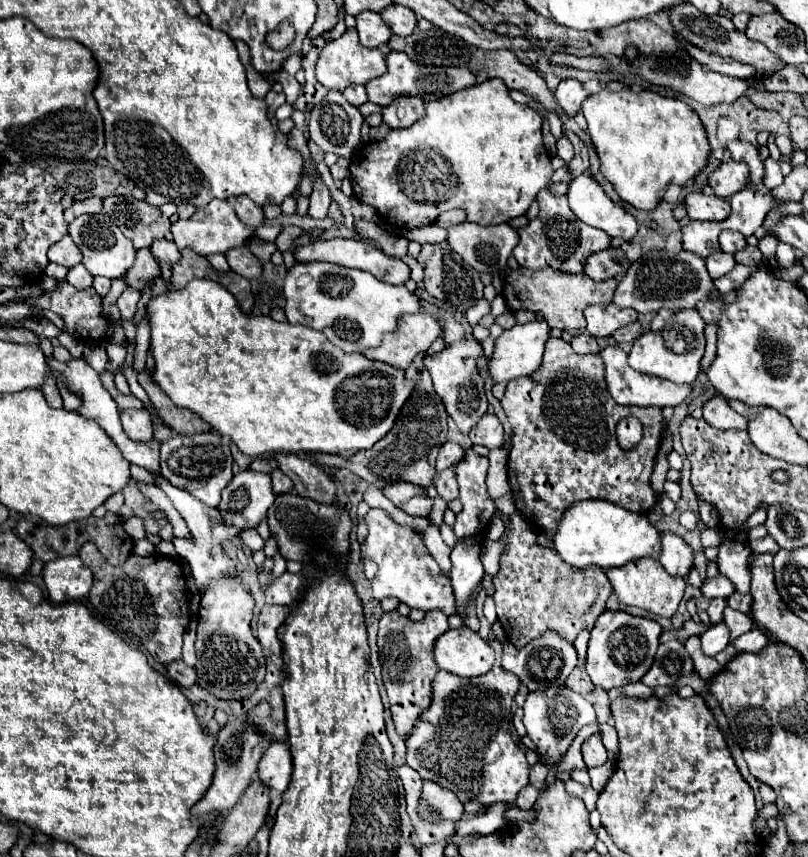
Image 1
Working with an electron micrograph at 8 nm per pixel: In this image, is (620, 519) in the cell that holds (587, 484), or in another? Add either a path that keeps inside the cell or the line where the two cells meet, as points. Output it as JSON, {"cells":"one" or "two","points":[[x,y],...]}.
{"cells":"two","points":[[571,507],[575,503],[580,503],[584,500],[607,500],[612,502],[612,504],[628,509],[630,512],[647,513]]}

